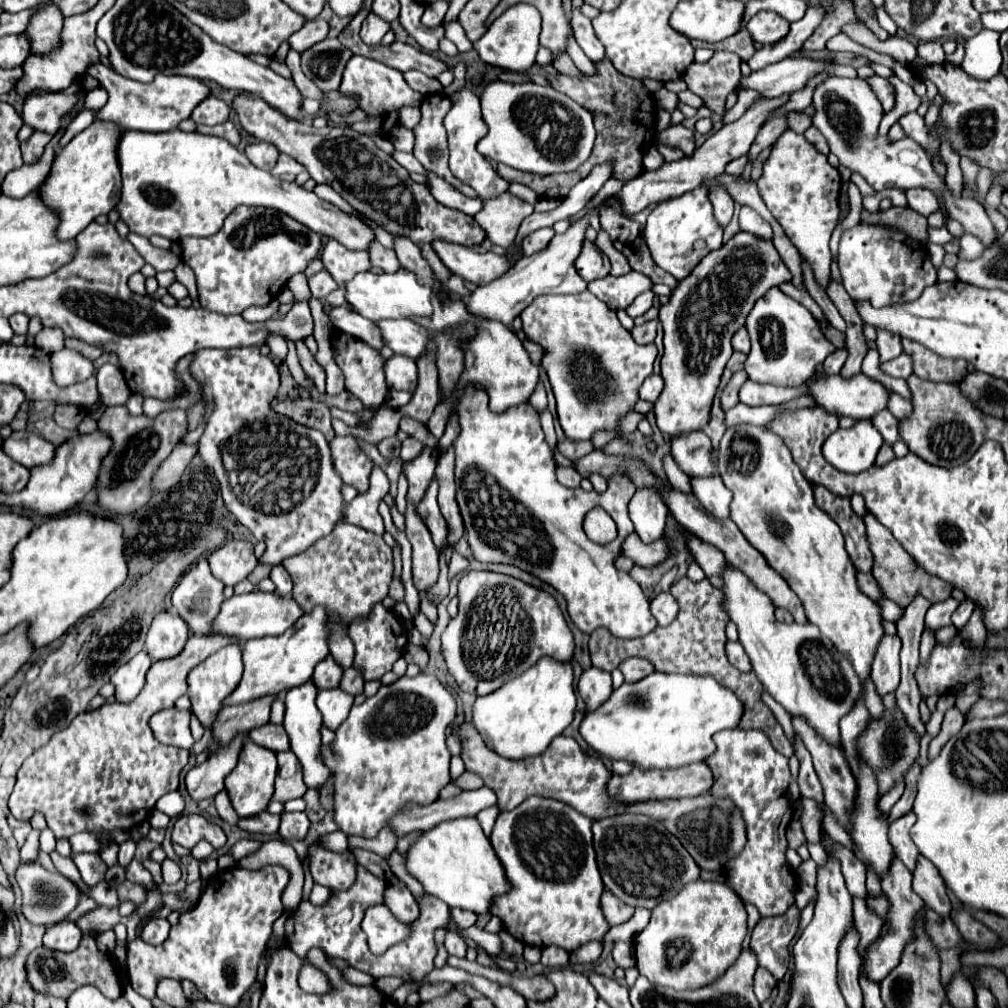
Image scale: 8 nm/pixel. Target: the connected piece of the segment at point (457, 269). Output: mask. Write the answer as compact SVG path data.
M435 239L431 243L433 251L439 255L439 259L459 277L465 281L471 281L475 285L485 285L491 283L493 279L501 277L509 265L505 263L503 255L495 255L491 251L479 253L471 247L465 245L455 245L447 243L441 239Z

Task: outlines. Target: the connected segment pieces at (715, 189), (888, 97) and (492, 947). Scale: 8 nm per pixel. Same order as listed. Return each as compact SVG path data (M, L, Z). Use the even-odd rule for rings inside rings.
M713 185L709 189L709 201L711 201L713 209L715 209L717 221L725 227L733 217L733 199L731 199L731 195L723 187Z
M873 75L873 77L867 77L865 81L869 83L869 87L873 89L873 93L875 93L875 95L877 95L877 99L881 101L884 111L893 109L895 95L893 95L893 87L889 85L889 81L887 81L887 79L883 79L883 77L877 77L877 75Z
M469 927L469 929L457 929L457 933L465 939L471 939L475 941L481 949L485 949L489 955L499 955L501 953L501 941L497 935L491 935L487 933L485 929L479 929L479 927Z

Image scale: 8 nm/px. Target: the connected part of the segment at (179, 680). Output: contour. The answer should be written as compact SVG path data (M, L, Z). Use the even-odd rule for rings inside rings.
M211 635L211 637L189 637L189 643L185 645L185 651L177 655L177 659L167 659L161 663L153 663L147 673L147 683L143 691L137 695L137 699L129 705L121 703L105 703L103 707L95 711L79 713L69 727L57 731L43 747L39 747L31 757L25 759L25 763L17 771L17 783L9 797L9 809L11 813L23 813L23 819L31 819L35 811L45 813L49 827L53 829L55 837L71 837L81 831L105 831L111 833L115 829L131 831L139 823L143 823L159 797L163 797L169 791L179 789L179 773L189 761L189 751L163 745L153 737L153 731L149 727L151 715L155 715L161 709L169 709L175 705L175 701L187 691L187 675L193 667L203 663L209 655L217 653L221 647L227 645L243 645L243 641L233 639L229 635ZM89 809L89 815L83 815L81 811Z

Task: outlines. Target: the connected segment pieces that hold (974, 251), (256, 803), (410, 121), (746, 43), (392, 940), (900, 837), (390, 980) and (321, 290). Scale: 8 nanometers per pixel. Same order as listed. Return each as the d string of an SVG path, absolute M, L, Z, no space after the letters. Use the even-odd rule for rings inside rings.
M971 233L961 235L961 241L959 243L961 243L961 253L959 253L961 259L975 259L985 249L983 243L975 235L971 235Z
M253 741L245 743L235 771L231 771L229 779L225 779L227 793L229 793L233 809L237 811L239 817L255 817L255 815L261 815L263 811L267 811L267 805L269 805L269 801L273 797L273 791L275 791L275 787L273 787L275 775L277 775L275 753L265 749L265 747L255 745Z
M401 107L399 109L399 123L407 129L411 129L417 119L421 119L421 113L419 113L419 107Z
M747 29L737 31L735 35L731 35L729 39L721 41L721 43L697 43L697 41L693 41L693 45L695 47L709 47L713 51L731 51L731 53L737 53L743 61L749 61L751 55L755 53L753 39L751 39Z
M373 905L365 911L363 931L369 939L369 949L375 955L385 953L391 945L399 943L401 939L405 939L405 935L409 935L407 925L397 923L397 919L389 915L389 909L385 905Z
M909 811L903 817L895 819L891 823L891 827L889 827L889 843L891 843L897 859L901 859L907 869L915 867L917 853L919 853L917 847L915 847L915 843L909 837L909 829L913 827L913 823L915 823L915 813Z
M385 977L385 979L379 979L377 981L377 989L381 991L381 993L393 993L397 987L401 987L401 985L405 985L405 981L403 979L397 979L397 977Z
M319 271L313 277L309 277L309 289L311 289L313 297L317 297L317 299L323 299L325 295L329 295L337 287L339 285L333 281L333 277L327 271Z

